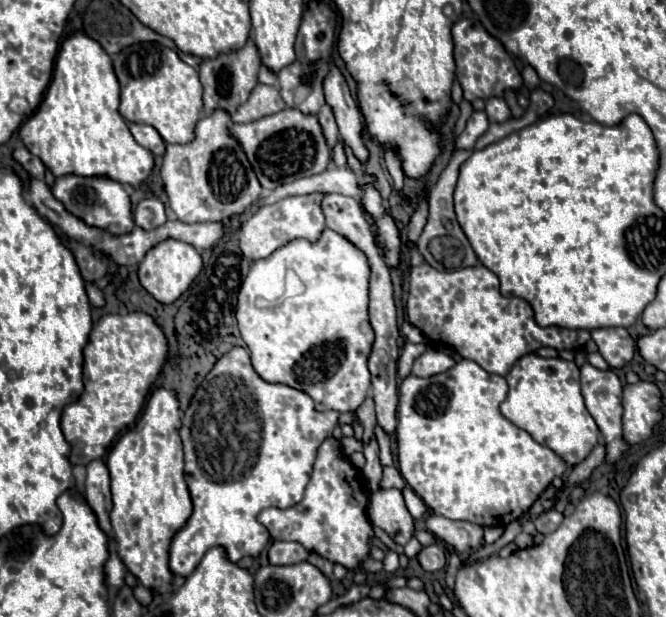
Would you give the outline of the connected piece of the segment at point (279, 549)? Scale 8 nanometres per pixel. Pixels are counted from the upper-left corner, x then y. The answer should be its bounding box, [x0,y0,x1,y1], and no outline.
[268,541,308,565]

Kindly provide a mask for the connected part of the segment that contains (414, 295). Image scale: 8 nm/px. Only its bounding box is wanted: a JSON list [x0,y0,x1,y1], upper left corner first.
[406,261,590,375]

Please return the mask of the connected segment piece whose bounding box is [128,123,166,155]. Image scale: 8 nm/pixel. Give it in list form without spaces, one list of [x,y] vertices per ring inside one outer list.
[[[128,123],[128,129],[130,129],[130,133],[134,135],[134,139],[136,139],[142,147],[146,147],[150,153],[154,153],[154,155],[162,155],[162,153],[164,153],[166,143],[162,141],[160,133],[158,133],[154,127],[144,125],[144,123]]]

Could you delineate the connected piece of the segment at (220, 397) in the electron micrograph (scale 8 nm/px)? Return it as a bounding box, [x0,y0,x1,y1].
[170,347,338,577]

